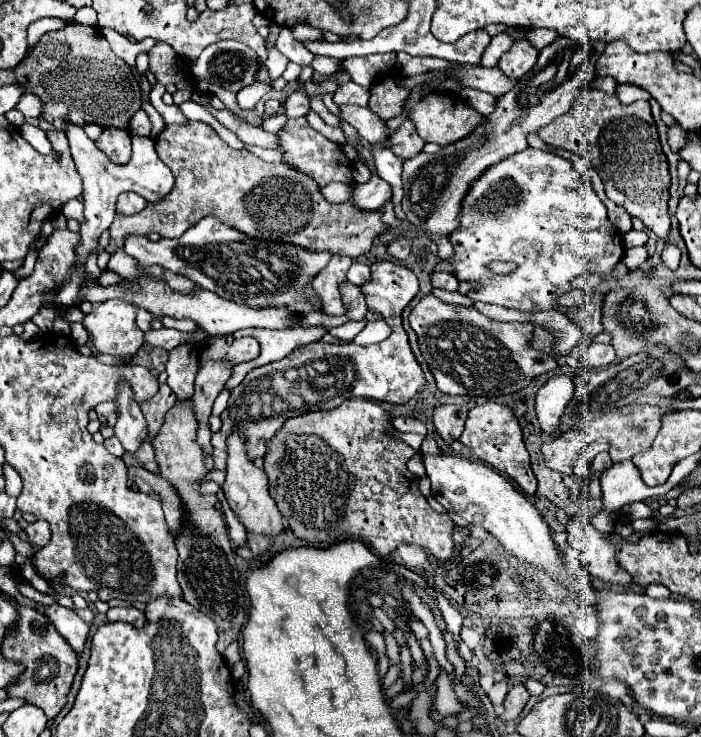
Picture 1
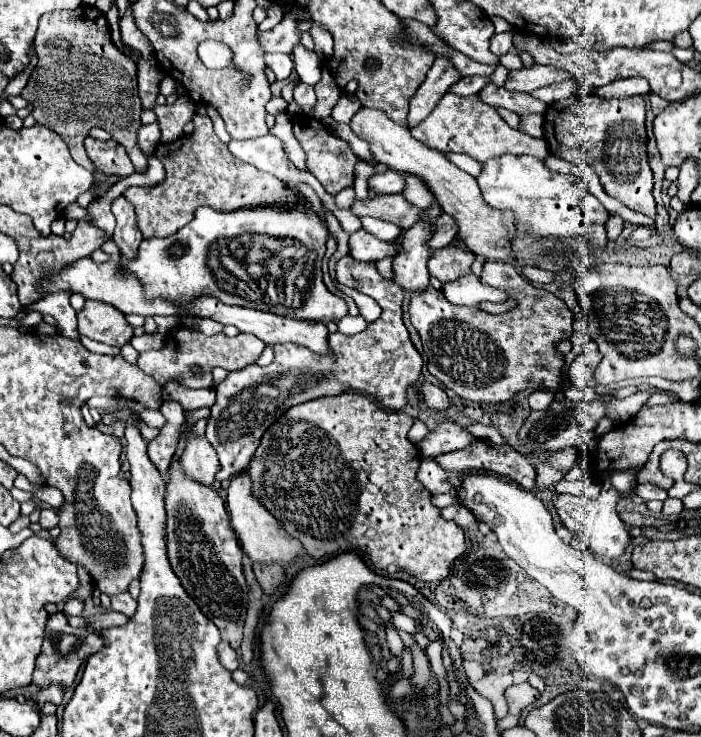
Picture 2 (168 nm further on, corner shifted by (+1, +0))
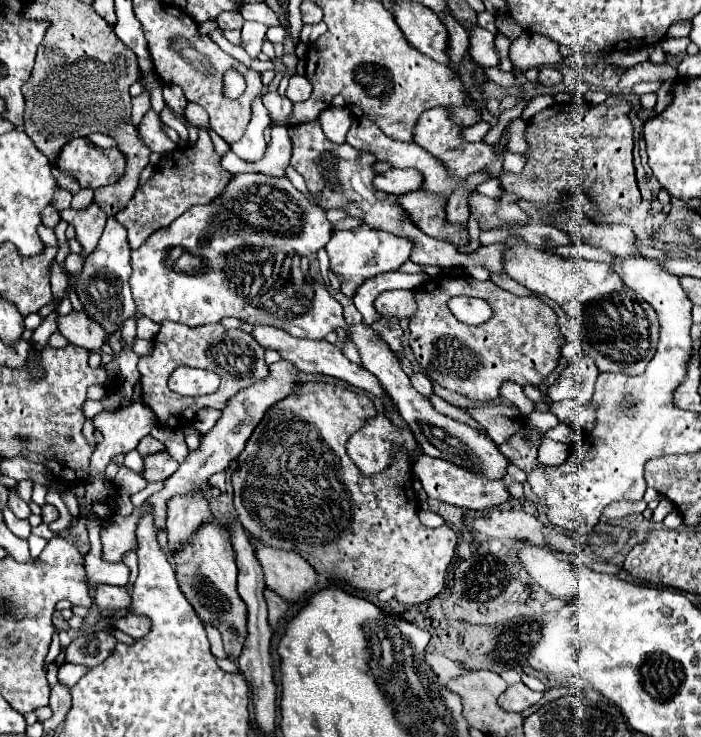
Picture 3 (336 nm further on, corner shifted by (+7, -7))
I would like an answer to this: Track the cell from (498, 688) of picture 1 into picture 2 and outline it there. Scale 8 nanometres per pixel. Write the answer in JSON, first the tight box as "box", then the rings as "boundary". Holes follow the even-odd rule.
{"box":[472,671,512,719],"boundary":[[[490,671],[480,681],[474,681],[472,683],[472,687],[482,697],[486,697],[486,699],[492,701],[494,713],[496,713],[498,719],[502,719],[508,713],[508,705],[504,701],[504,691],[510,685],[512,685],[512,675],[510,673],[496,673],[496,671]]]}

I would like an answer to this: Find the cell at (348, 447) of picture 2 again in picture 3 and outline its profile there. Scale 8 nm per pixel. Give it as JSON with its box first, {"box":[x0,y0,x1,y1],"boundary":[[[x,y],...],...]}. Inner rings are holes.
{"box":[232,382,458,604],"boundary":[[[306,382],[300,384],[298,390],[284,398],[282,402],[278,402],[276,406],[272,406],[266,416],[262,418],[262,422],[256,426],[252,438],[248,440],[244,452],[238,456],[238,468],[232,474],[232,486],[234,486],[234,508],[238,512],[238,520],[244,526],[246,532],[250,532],[252,536],[260,538],[264,544],[274,546],[274,548],[284,548],[284,550],[294,550],[298,552],[320,576],[326,578],[334,578],[334,580],[346,580],[350,586],[356,586],[364,592],[372,592],[372,590],[384,590],[390,584],[396,586],[396,598],[404,604],[422,604],[430,598],[434,598],[442,588],[444,588],[444,578],[446,578],[446,568],[454,558],[456,546],[458,546],[458,534],[448,526],[448,528],[426,528],[420,518],[418,518],[418,510],[420,504],[416,500],[414,488],[412,488],[412,462],[408,458],[408,454],[404,454],[404,450],[396,450],[394,458],[390,462],[390,466],[386,470],[382,470],[380,474],[374,476],[360,476],[358,466],[350,460],[350,456],[346,454],[346,442],[350,440],[350,436],[358,430],[362,430],[364,424],[368,424],[370,418],[374,418],[378,414],[374,402],[366,396],[366,394],[356,394],[352,390],[340,388],[340,386],[330,386],[330,384],[314,384],[314,382]]]}

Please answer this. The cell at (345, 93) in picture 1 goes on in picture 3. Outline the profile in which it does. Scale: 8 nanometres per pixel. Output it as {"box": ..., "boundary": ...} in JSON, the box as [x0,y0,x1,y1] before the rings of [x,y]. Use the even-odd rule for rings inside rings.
{"box":[320,106,352,144],"boundary":[[[330,106],[326,108],[322,114],[320,114],[320,124],[322,124],[322,130],[324,134],[336,142],[336,144],[342,144],[344,138],[346,138],[346,132],[352,124],[352,114],[348,108],[336,108],[336,106]]]}

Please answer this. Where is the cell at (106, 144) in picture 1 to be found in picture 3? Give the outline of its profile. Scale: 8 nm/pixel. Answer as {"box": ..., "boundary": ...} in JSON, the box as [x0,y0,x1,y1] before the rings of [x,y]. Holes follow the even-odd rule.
{"box":[58,138,124,188],"boundary":[[[74,138],[62,148],[58,166],[76,176],[82,188],[100,188],[124,176],[122,156],[118,148],[98,148],[88,138]]]}

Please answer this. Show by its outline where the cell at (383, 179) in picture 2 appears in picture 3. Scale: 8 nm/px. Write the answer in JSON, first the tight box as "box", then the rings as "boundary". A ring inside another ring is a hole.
{"box":[374,168,422,196],"boundary":[[[408,168],[408,170],[388,170],[384,174],[374,176],[374,188],[380,192],[388,192],[390,196],[402,196],[406,192],[414,192],[422,186],[422,174]]]}

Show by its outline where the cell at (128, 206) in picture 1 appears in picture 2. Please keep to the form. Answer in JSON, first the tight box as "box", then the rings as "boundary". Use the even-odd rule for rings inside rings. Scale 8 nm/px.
{"box":[112,197,143,259],"boundary":[[[118,197],[112,203],[112,213],[116,217],[116,229],[114,229],[112,241],[118,245],[122,257],[132,259],[132,257],[136,257],[138,247],[143,240],[142,233],[136,225],[136,215],[134,215],[132,203],[124,201],[124,197]]]}

